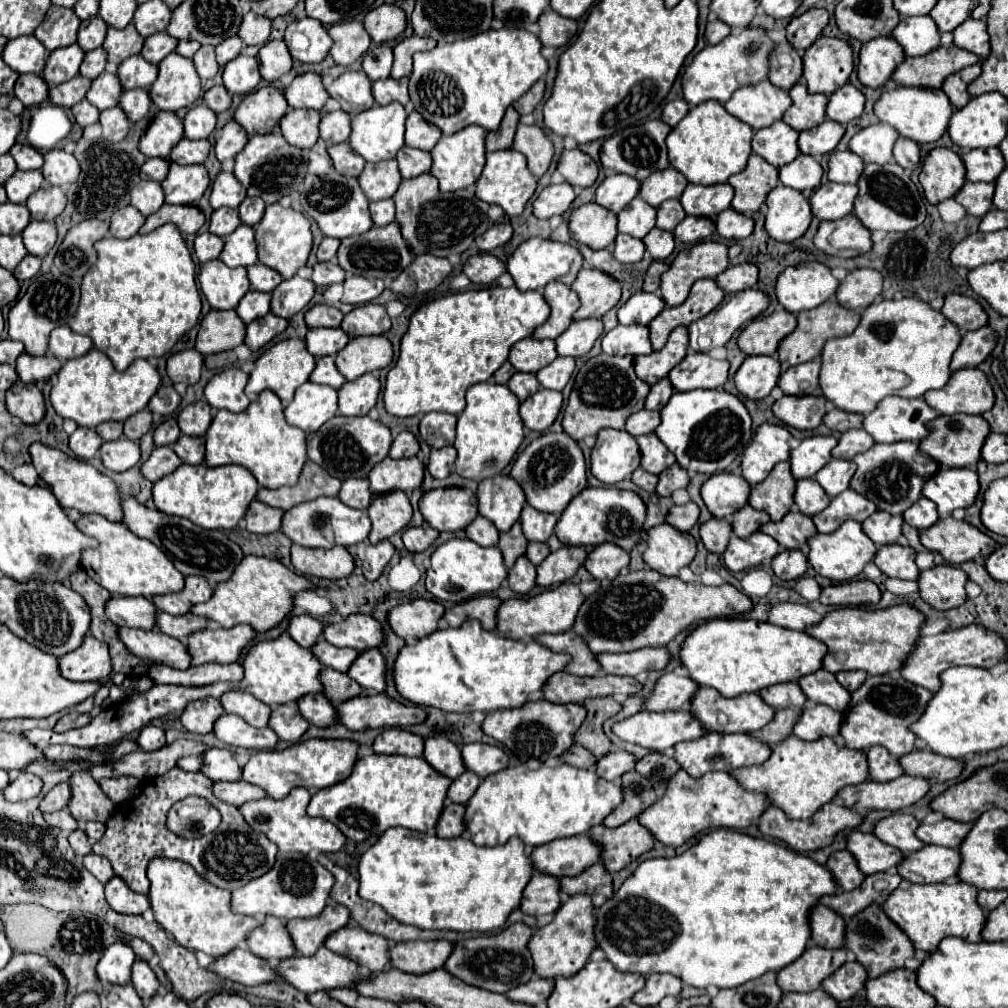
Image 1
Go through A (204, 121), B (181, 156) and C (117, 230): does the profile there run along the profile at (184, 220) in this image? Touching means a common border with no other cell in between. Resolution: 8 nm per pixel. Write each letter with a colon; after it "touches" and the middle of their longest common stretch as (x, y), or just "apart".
A: apart
B: apart
C: touches (142, 225)

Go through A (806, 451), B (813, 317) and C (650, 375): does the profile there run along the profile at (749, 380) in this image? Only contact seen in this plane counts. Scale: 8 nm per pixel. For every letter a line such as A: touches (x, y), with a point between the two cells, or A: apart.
A: apart
B: touches (780, 361)
C: apart

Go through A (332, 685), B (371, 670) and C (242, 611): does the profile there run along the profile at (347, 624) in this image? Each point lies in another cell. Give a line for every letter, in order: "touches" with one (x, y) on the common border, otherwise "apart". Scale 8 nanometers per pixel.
A: apart
B: touches (369, 648)
C: apart

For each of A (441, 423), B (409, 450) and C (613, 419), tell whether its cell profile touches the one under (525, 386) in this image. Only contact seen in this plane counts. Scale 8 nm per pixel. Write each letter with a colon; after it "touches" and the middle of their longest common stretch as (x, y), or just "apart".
A: apart
B: apart
C: apart

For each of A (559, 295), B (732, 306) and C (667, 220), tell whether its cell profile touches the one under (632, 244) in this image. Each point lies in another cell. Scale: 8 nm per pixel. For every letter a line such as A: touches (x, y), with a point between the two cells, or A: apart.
A: apart
B: apart
C: apart

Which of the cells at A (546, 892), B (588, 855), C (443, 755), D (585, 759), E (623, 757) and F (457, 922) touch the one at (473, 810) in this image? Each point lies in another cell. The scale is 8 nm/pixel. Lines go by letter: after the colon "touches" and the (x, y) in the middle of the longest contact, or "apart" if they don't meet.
A: apart
B: touches (558, 838)
C: apart
D: touches (581, 767)
E: touches (603, 777)
F: touches (497, 844)

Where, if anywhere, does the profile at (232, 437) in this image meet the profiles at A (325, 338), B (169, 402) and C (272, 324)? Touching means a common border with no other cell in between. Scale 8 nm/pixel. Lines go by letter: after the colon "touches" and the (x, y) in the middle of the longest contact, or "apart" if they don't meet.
A: apart
B: apart
C: apart

